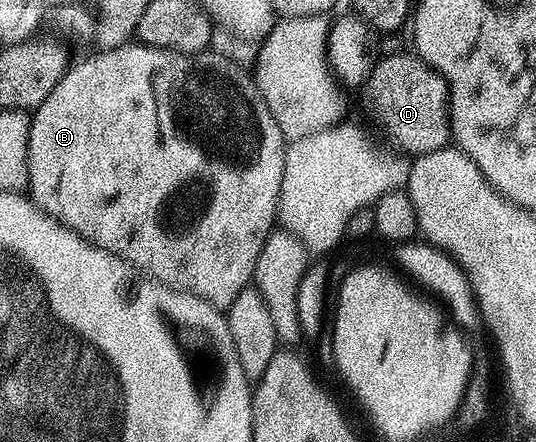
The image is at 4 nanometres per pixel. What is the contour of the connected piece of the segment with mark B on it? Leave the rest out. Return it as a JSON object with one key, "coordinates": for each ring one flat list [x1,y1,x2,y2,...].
{"coordinates":[[143,44,92,52,89,58,84,58,81,62,73,61,54,90,31,115,26,187,31,201,55,222,81,234,87,242,109,250,129,267,137,266,151,281,198,296,217,308,227,308,234,304,238,292,249,289,258,264,258,252,262,252,262,244,266,244,269,234,277,225,286,149,285,138,279,131,266,100,263,99,253,75,246,71,248,70,243,65,232,62,217,52,179,54,173,50,159,50]]}

